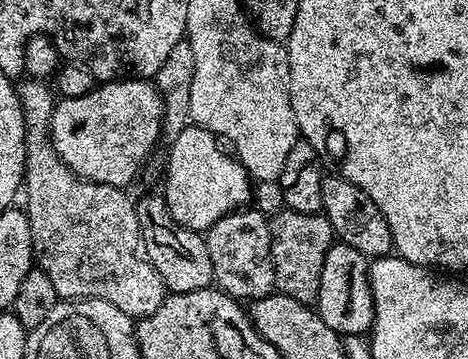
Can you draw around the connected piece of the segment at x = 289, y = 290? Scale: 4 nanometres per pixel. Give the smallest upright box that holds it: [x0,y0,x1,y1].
[269,208,335,304]

